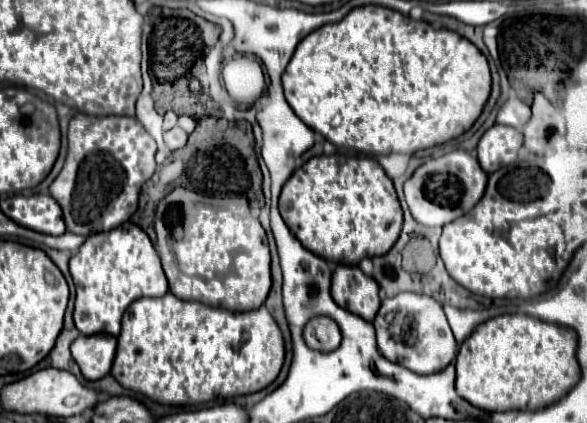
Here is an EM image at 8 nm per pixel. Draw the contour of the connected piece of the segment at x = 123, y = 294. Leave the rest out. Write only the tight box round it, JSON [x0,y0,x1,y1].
[69,221,167,337]

